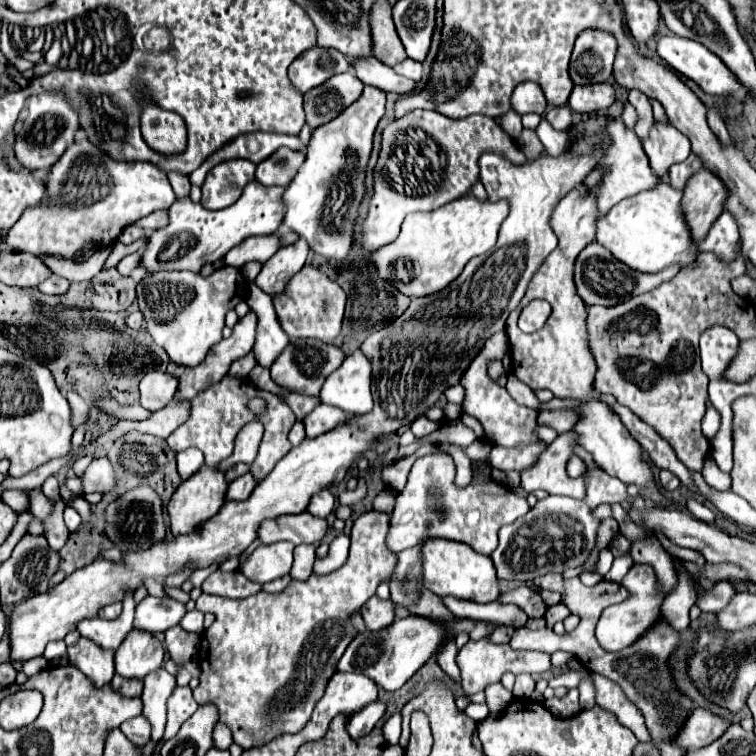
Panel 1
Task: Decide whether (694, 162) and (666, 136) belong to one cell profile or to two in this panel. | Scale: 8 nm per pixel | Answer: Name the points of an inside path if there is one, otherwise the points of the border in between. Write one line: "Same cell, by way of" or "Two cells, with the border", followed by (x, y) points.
Two cells, with the border (665, 181), (669, 174), (669, 169), (673, 165), (676, 165), (677, 163), (682, 163), (684, 160), (687, 160), (692, 152)

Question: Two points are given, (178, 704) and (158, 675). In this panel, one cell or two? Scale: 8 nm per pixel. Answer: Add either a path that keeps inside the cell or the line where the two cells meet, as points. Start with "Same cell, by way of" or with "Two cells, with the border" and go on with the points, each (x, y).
Two cells, with the border (163, 740), (168, 715), (167, 703), (168, 700), (171, 698), (173, 691), (178, 686)

